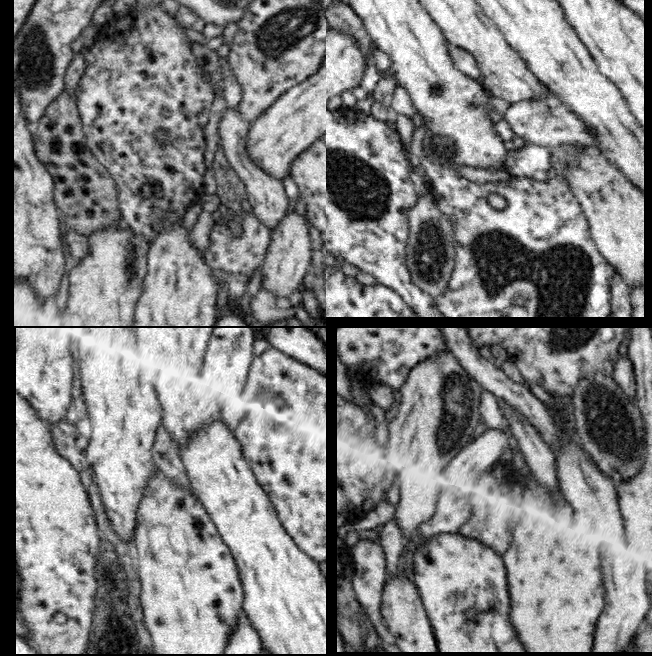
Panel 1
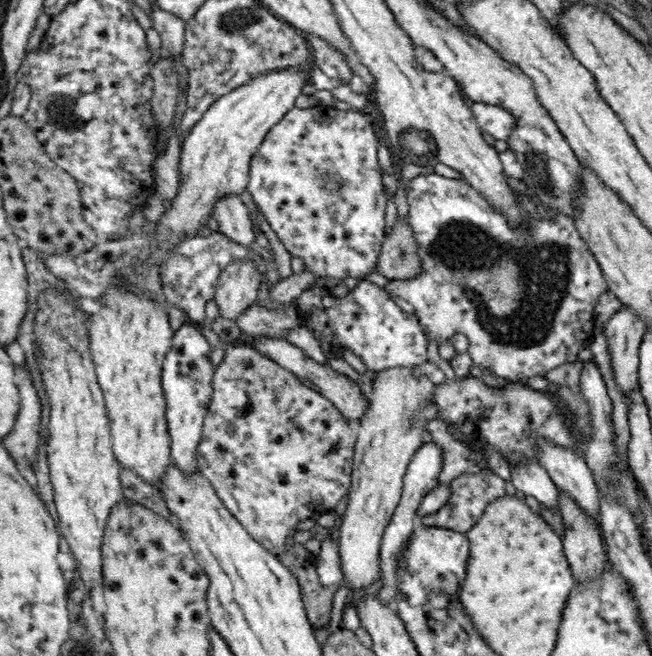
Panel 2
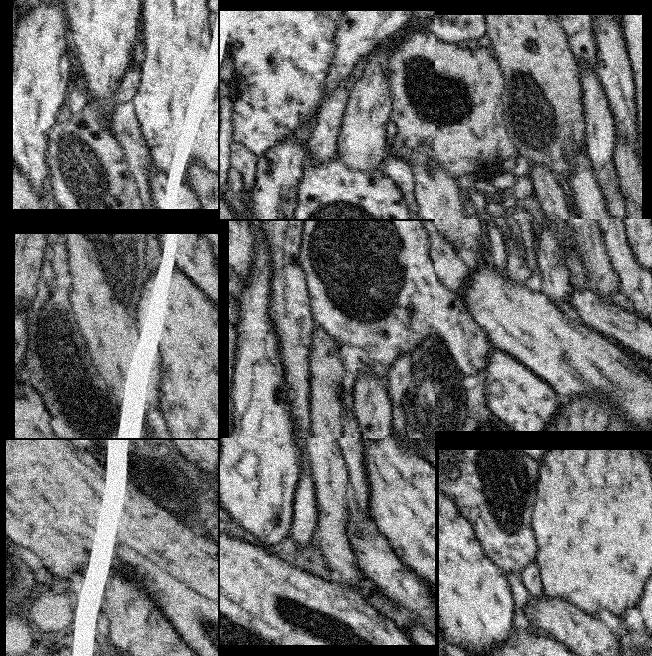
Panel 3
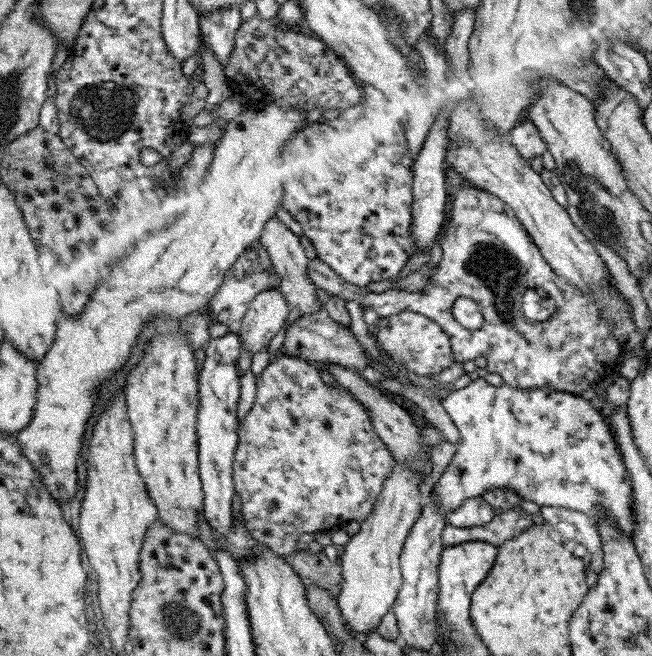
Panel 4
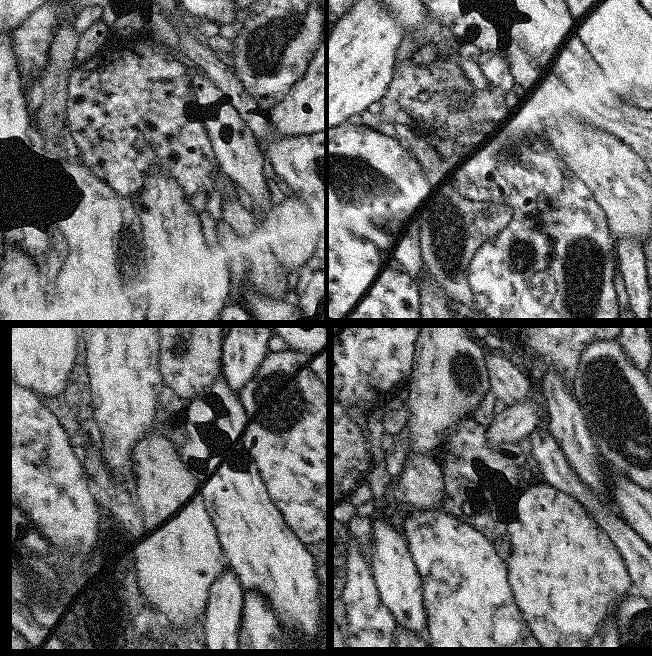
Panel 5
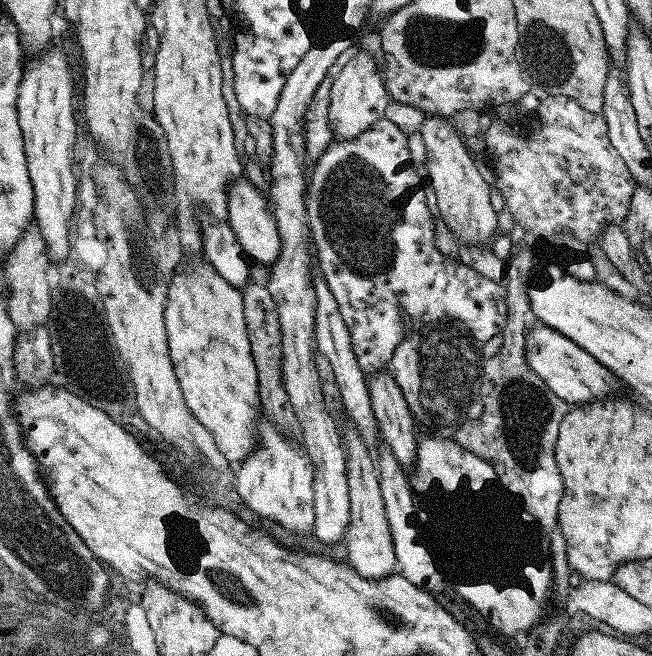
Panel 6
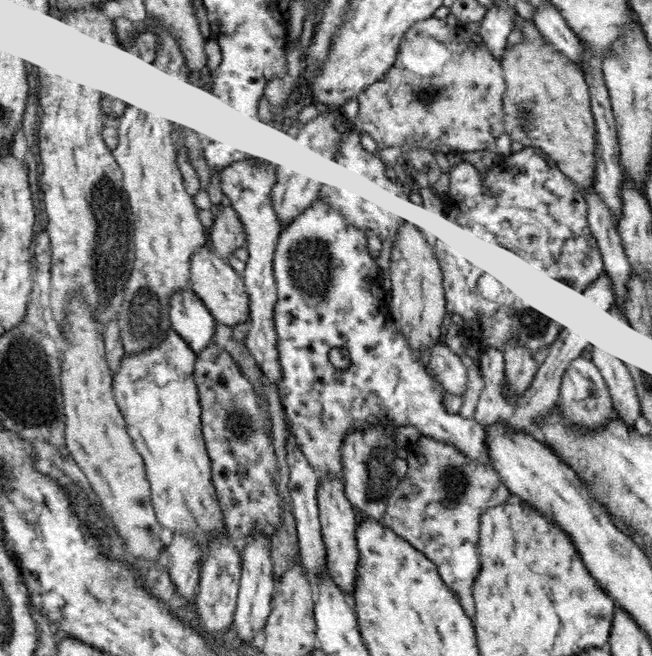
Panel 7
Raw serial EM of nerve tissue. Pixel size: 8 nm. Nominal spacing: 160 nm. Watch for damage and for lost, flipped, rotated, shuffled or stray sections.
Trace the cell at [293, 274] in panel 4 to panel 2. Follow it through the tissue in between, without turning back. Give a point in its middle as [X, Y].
[233, 217]

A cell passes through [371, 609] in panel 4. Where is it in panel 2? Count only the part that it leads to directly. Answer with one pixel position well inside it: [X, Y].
[391, 432]

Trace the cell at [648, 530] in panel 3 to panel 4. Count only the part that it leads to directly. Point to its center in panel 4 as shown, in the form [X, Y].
[523, 611]

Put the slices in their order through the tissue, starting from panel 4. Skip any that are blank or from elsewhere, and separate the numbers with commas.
4, 2, 1, 5, 7, 6, 3

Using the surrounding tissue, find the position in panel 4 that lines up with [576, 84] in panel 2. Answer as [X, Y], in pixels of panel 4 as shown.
[623, 105]

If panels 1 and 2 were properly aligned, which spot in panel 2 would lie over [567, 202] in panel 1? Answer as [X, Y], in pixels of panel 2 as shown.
[545, 192]

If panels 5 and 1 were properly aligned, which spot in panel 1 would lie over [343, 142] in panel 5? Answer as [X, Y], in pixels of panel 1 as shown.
[326, 129]

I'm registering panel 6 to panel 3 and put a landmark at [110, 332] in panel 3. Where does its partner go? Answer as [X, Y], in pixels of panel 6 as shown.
[133, 294]

